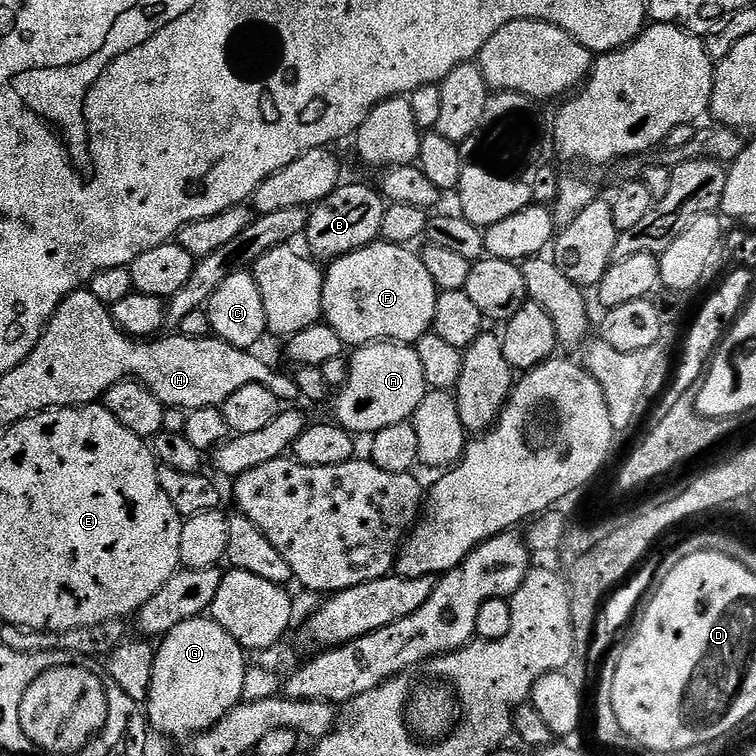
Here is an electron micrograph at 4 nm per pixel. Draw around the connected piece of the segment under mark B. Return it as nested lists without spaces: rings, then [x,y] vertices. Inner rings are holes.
[[[341,183],[328,197],[311,209],[308,217],[306,239],[307,251],[317,261],[331,262],[360,248],[377,243],[382,230],[382,218],[386,201],[375,187],[367,188],[364,184]]]

